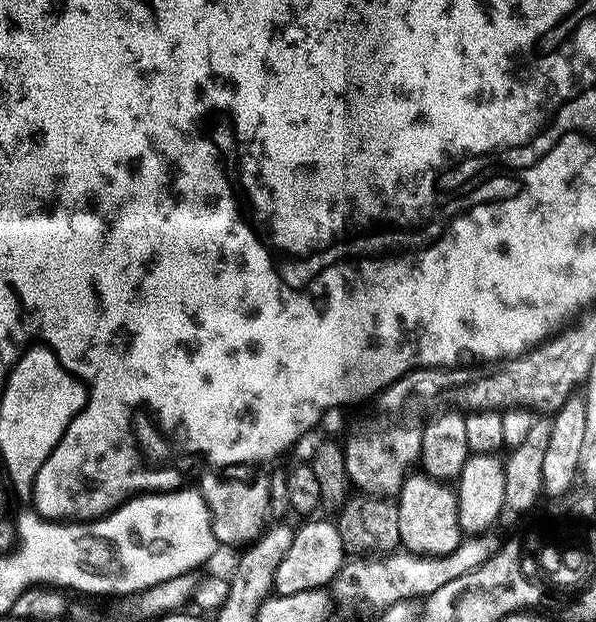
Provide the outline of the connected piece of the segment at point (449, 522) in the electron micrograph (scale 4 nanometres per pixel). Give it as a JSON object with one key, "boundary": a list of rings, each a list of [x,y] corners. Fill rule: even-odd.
{"boundary":[[[422,471],[411,472],[404,478],[396,502],[399,539],[401,546],[409,552],[440,556],[454,551],[463,541],[464,534],[458,523],[457,495],[449,484]]]}

